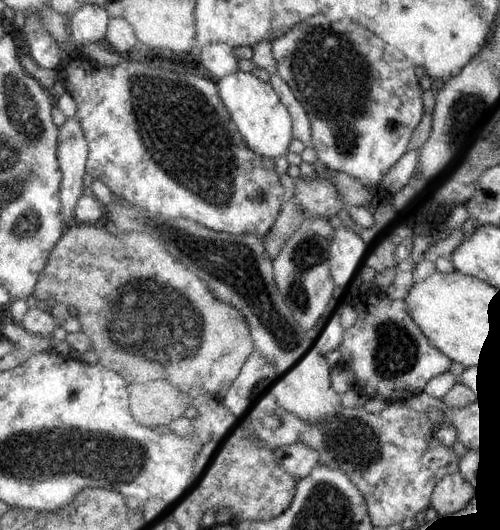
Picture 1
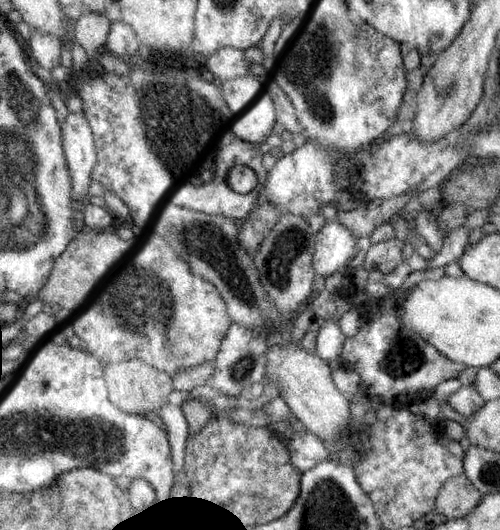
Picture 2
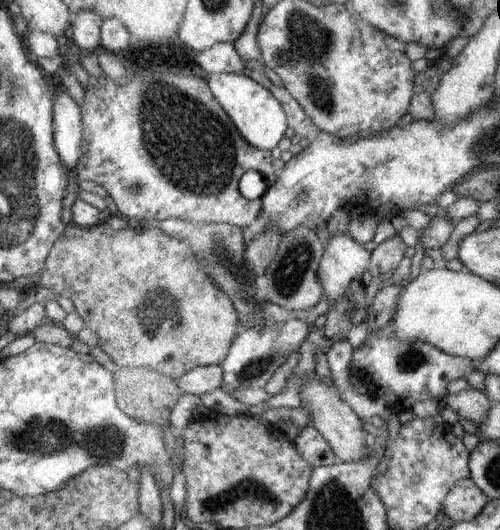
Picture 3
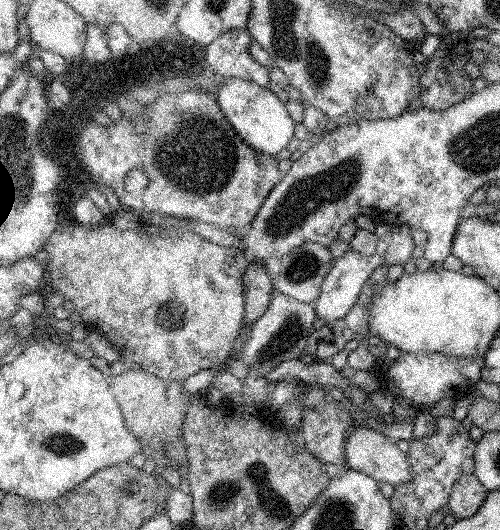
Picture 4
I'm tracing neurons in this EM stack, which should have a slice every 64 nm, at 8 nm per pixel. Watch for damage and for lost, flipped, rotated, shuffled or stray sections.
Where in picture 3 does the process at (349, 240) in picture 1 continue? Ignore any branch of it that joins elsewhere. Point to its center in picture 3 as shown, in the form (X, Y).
(344, 261)

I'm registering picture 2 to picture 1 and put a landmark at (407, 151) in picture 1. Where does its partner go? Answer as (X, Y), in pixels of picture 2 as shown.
(385, 132)

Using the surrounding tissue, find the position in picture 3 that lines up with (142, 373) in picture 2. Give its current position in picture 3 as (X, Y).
(148, 377)

